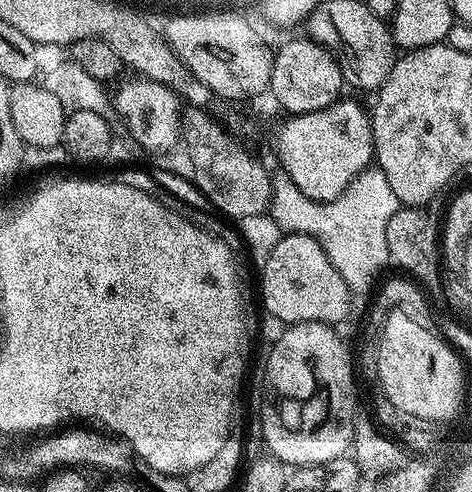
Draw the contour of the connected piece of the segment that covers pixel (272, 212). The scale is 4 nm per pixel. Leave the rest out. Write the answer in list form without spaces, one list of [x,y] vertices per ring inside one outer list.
[[[365,168],[335,200],[322,202],[303,195],[283,171],[277,173],[270,180],[272,193],[267,213],[282,234],[303,233],[315,239],[343,277],[350,294],[354,298],[370,296],[390,262],[386,241],[387,221],[401,207],[381,169]]]

